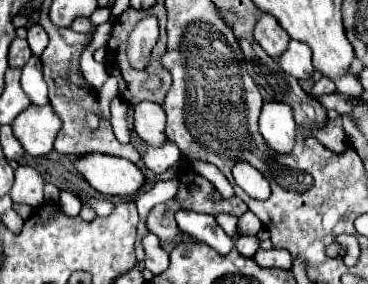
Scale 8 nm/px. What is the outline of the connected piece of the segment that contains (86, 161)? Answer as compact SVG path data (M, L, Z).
M88 153L80 157L76 161L76 169L102 195L126 199L136 195L146 183L146 175L140 167L126 159L102 153Z

